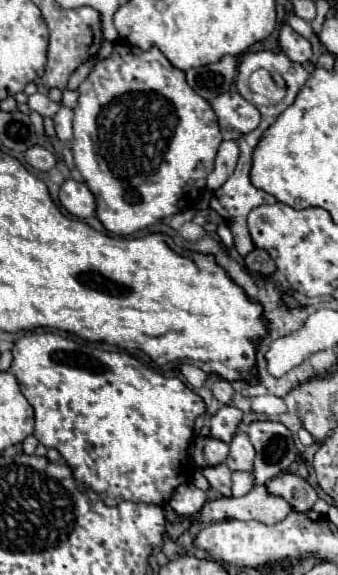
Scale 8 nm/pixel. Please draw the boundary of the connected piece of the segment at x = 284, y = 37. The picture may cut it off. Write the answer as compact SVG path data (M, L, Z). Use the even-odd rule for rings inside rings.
M284 24L280 30L280 48L292 62L306 62L312 56L310 42L296 34L288 24Z

